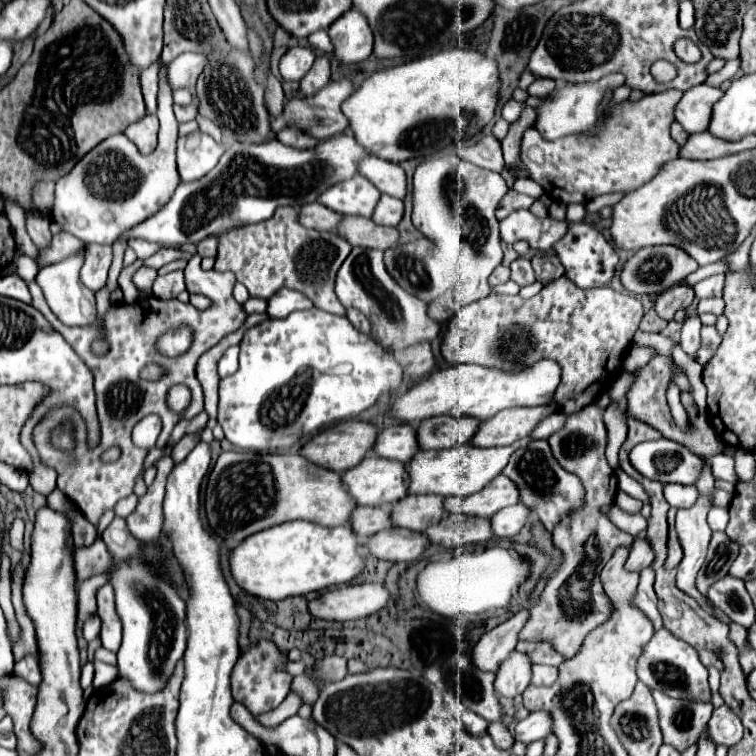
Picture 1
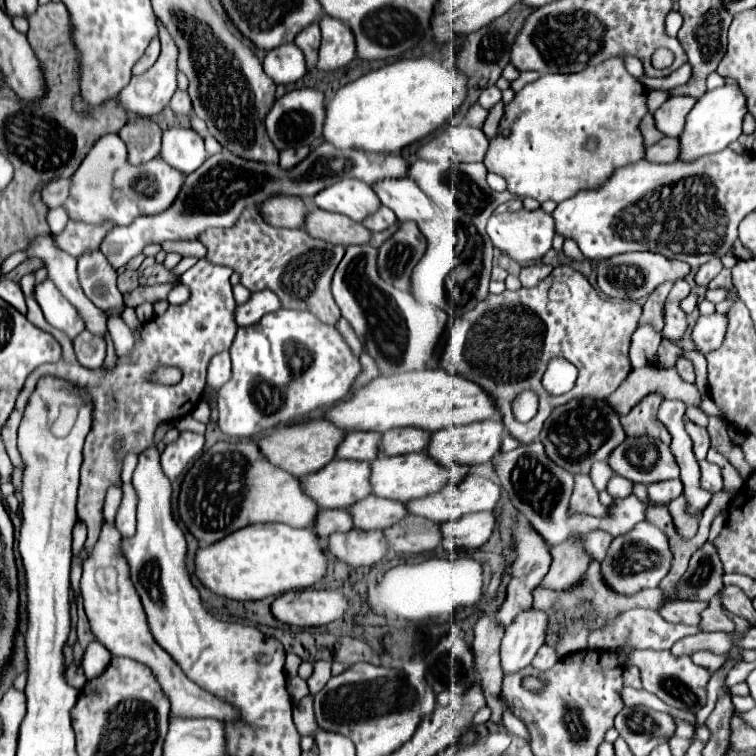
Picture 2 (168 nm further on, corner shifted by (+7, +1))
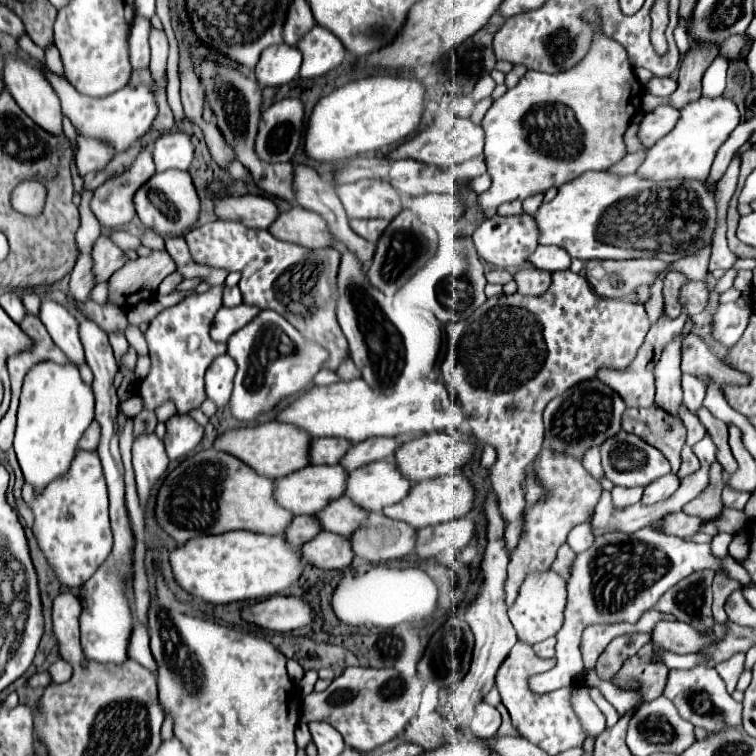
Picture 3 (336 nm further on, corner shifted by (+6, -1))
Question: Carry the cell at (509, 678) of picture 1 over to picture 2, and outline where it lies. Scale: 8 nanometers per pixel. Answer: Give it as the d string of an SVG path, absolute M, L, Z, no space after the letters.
M526 610L506 628L506 634L500 644L500 658L504 674L520 672L530 666L538 648L546 640L546 618L544 612Z

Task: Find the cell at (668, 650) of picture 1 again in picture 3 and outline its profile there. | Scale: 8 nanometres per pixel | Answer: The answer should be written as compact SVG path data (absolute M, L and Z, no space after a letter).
M695 666L689 670L669 670L667 686L663 692L679 710L679 714L693 726L705 728L709 734L719 734L723 728L741 726L741 702L735 702L725 690L725 682L713 668Z

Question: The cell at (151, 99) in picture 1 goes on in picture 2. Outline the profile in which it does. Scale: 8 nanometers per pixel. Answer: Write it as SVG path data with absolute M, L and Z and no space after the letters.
M156 38L156 40L152 40L152 42L150 42L150 46L146 48L144 56L136 62L136 66L132 68L132 74L136 76L136 74L142 74L144 70L148 70L148 68L156 62L158 54L160 54L160 42L158 42L158 38Z

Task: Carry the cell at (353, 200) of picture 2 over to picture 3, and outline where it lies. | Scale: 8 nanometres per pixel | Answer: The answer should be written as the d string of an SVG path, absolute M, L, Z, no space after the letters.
M357 180L353 184L341 184L337 190L337 196L341 204L345 206L345 212L349 218L383 218L393 220L401 212L401 200L397 190L383 180Z

